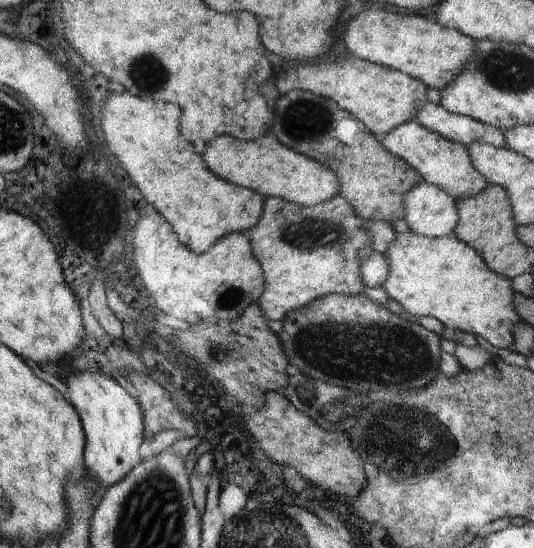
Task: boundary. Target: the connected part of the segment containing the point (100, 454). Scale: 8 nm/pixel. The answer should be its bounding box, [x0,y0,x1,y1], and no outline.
[66,372,146,486]

